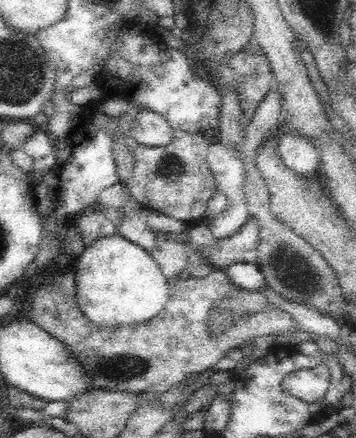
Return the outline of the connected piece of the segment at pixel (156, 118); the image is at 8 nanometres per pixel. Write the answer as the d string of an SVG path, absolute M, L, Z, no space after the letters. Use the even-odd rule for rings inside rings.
M140 108L135 114L128 134L138 144L163 147L170 144L173 132L169 122L161 114Z

